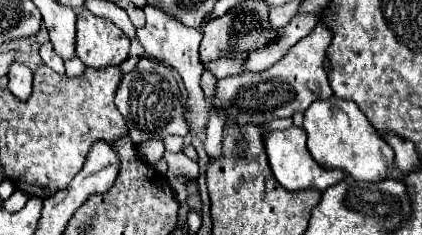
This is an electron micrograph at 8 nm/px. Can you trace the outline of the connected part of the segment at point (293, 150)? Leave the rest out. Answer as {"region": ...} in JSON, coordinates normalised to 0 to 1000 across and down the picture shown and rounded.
{"region":[[[692,532],[687,549],[635,566],[626,591],[626,634],[630,634],[630,660],[635,660],[654,770],[682,813],[716,813],[716,804],[773,813],[777,796],[787,796],[791,779],[801,779],[815,753],[815,728],[773,728],[768,711],[754,711],[754,694],[744,694],[739,660],[730,651],[730,626],[725,626],[725,566],[711,540]]]}

